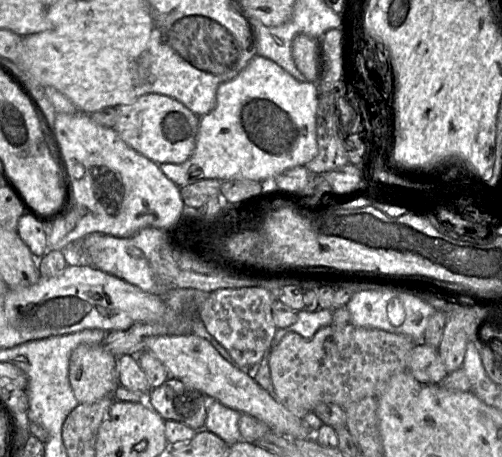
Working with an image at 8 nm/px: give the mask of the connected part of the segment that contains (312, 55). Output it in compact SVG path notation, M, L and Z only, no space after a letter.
M298 34L292 41L292 57L298 70L308 82L316 83L318 88L318 70L324 62L323 48L307 34Z

